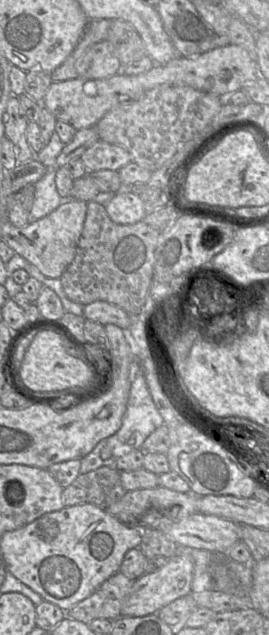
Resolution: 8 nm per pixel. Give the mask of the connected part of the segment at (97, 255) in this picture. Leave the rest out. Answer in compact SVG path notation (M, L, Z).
M89 201L75 257L60 277L66 296L83 306L98 300L106 301L122 308L130 316L138 316L143 311L153 279L155 250L160 232L160 228L154 228L143 220L134 224L116 224L108 216L104 205Z

